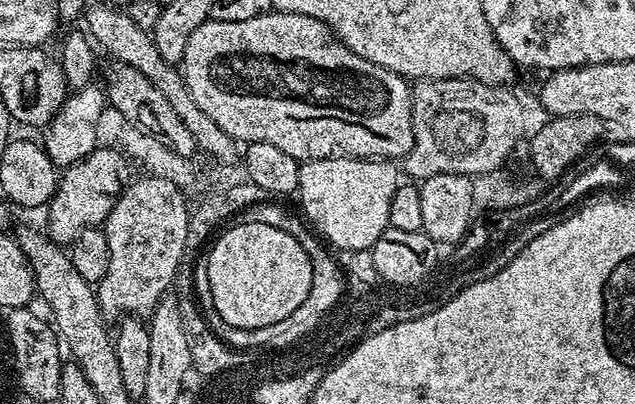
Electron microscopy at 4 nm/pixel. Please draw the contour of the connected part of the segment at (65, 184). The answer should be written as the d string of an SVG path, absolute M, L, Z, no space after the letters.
M96 147L90 156L75 162L60 173L57 189L48 203L47 233L50 239L62 246L69 246L83 230L104 225L117 197L130 179L129 164L125 160L129 161L126 153L118 149Z

